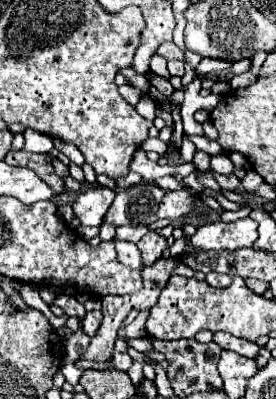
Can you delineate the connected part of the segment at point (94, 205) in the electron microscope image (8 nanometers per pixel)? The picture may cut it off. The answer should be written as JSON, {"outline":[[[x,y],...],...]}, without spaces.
{"outline":[[[103,186],[89,188],[75,198],[73,212],[83,226],[101,226],[113,198],[115,198],[115,190],[111,188],[103,188]]]}

